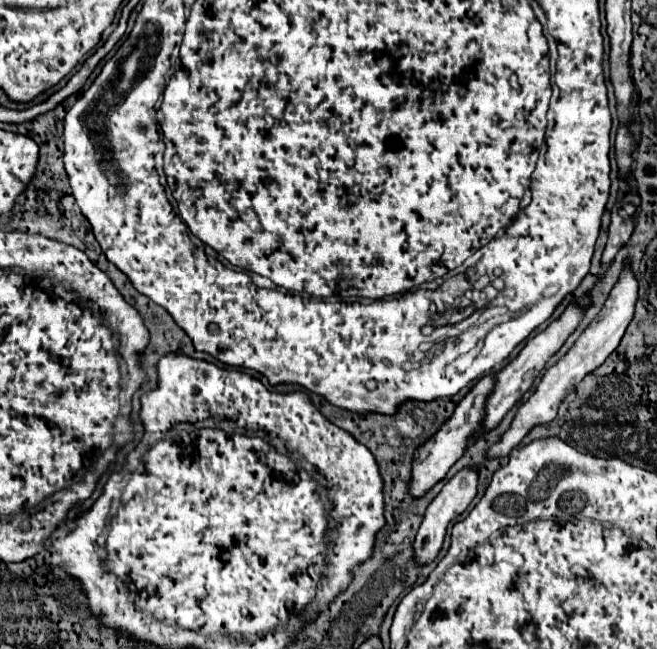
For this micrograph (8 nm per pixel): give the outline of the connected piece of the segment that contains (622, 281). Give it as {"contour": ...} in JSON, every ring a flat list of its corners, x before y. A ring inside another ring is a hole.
{"contour":[[625,261,623,269,621,269,621,275,617,279,617,283,613,285,603,309,599,311,597,319,593,319,589,323,589,327,583,331,583,335,577,339,577,343,569,349,569,353,557,361,555,367,547,369,547,373,543,375,539,387,535,389,535,393,519,407,513,423,511,423,511,429,503,435,503,439,499,443,495,443,491,449,489,449,489,457,505,457,507,453,511,453,513,447,517,447,517,443,529,433,531,427,535,425,541,425,541,423,549,423,555,419,557,415,557,409,561,405,561,401,575,389,575,385,587,375,591,373,595,367,599,367,619,345,623,333,627,331,631,319,633,319,633,313,635,313,635,301,637,301,637,279,633,275,633,269,629,265,629,261]]}

